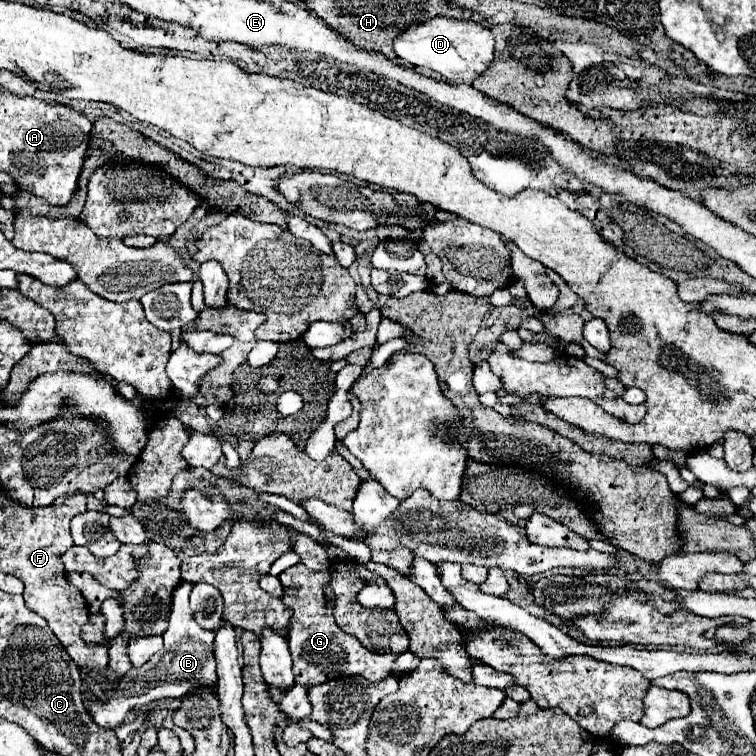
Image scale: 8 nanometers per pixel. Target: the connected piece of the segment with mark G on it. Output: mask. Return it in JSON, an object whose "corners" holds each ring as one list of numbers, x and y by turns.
{"corners":[[297,563,281,575,283,603,291,607,291,627,287,641,293,659,295,681,301,685,319,685,341,675,361,675,369,681,379,681,393,673,395,655,381,655,365,649,357,637,341,631,333,619,333,591,329,587,329,571,311,571]]}

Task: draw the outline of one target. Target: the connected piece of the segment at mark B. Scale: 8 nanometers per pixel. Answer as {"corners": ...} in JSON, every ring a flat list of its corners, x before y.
{"corners":[[183,581,173,591,173,607,171,607,171,615,169,615,169,629,163,633,165,651,155,653,143,667,131,669,119,681,111,681,105,673,99,673,97,681,103,683,105,687,111,687,111,689,107,689,107,693,109,693,107,701,89,699,89,695,83,695,83,701,89,707,89,715,99,727,115,731,123,723,127,711,133,709,133,705,137,705,137,703,151,703,151,701,157,701,157,699,163,699,163,697,179,699,195,687,209,687,209,685,217,683,215,657,213,657,215,633,201,629,193,621,193,615,191,615,191,609,189,609,191,587,193,587,191,583]]}

